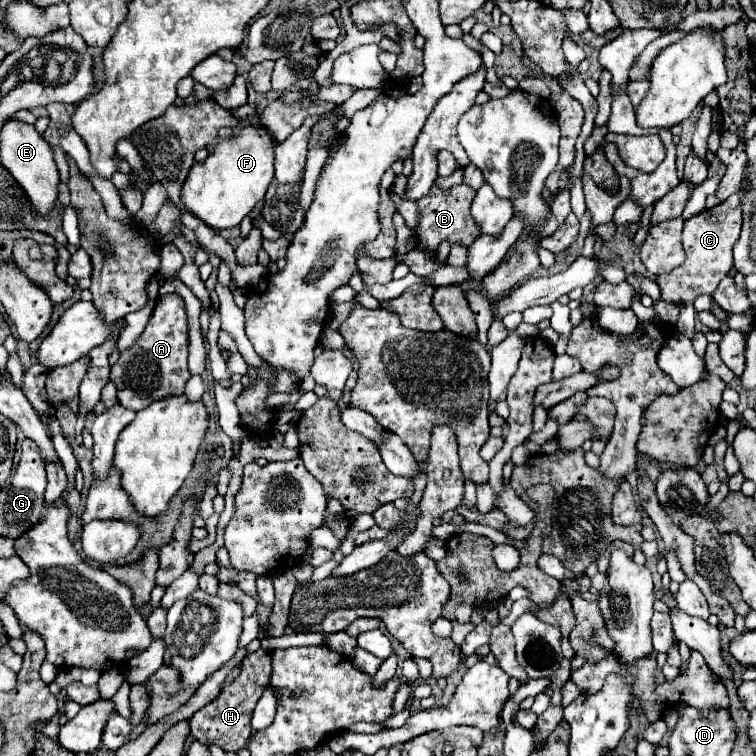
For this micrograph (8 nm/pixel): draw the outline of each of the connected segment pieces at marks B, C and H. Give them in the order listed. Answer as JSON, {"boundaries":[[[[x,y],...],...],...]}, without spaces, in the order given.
{"boundaries":[[[[457,184],[449,188],[447,192],[441,192],[439,188],[433,186],[431,192],[417,202],[419,204],[419,224],[415,232],[419,236],[419,246],[431,252],[435,252],[443,240],[449,240],[451,244],[459,242],[463,246],[471,246],[477,240],[477,236],[481,236],[481,230],[477,230],[477,222],[473,220],[469,212],[473,198],[475,198],[475,190],[465,184]]],[[[743,190],[729,196],[725,202],[717,204],[711,210],[703,210],[701,214],[685,220],[683,228],[683,248],[687,260],[669,274],[661,274],[655,278],[657,286],[661,288],[661,298],[673,304],[693,304],[693,300],[701,294],[713,294],[719,282],[727,276],[733,268],[733,244],[741,232],[741,196]]],[[[257,650],[257,652],[251,652],[249,656],[245,656],[239,676],[223,688],[223,692],[219,694],[217,700],[213,700],[211,704],[207,704],[205,708],[201,708],[199,712],[193,714],[191,736],[205,746],[217,744],[225,752],[237,754],[247,744],[247,740],[251,736],[251,714],[253,714],[255,704],[259,702],[261,694],[269,686],[269,678],[271,678],[271,656],[269,656],[269,652]]]]}

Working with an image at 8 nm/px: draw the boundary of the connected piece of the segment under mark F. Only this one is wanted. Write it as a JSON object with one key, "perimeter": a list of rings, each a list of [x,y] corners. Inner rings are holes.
{"perimeter":[[[247,122],[237,136],[219,140],[215,152],[199,166],[195,164],[181,190],[181,206],[191,210],[197,218],[207,222],[215,230],[239,226],[239,222],[253,210],[253,206],[265,196],[273,180],[275,138],[263,124]]]}

